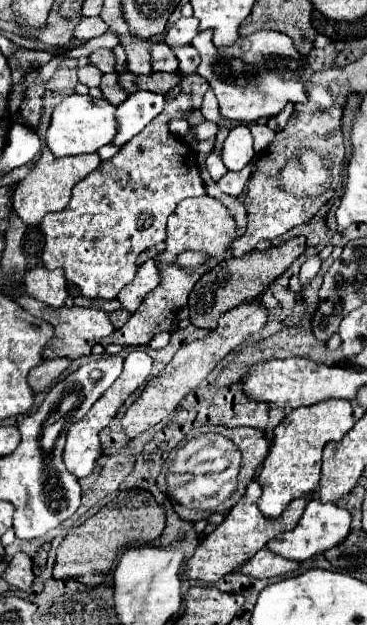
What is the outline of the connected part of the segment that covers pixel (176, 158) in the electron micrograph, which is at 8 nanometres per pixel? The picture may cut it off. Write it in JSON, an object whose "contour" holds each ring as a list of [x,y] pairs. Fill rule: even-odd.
{"contour":[[[180,90],[178,94],[166,96],[164,110],[154,118],[138,136],[126,142],[120,152],[100,162],[100,166],[80,180],[72,188],[72,200],[62,212],[50,212],[40,222],[40,230],[44,234],[44,250],[42,250],[42,264],[44,268],[62,268],[68,282],[76,284],[86,298],[104,298],[112,300],[118,292],[134,280],[138,270],[138,256],[156,246],[158,242],[166,240],[166,220],[176,210],[176,206],[190,196],[202,196],[204,182],[198,174],[194,150],[176,134],[170,132],[170,120],[180,118],[186,120],[192,112],[192,94]]]}

